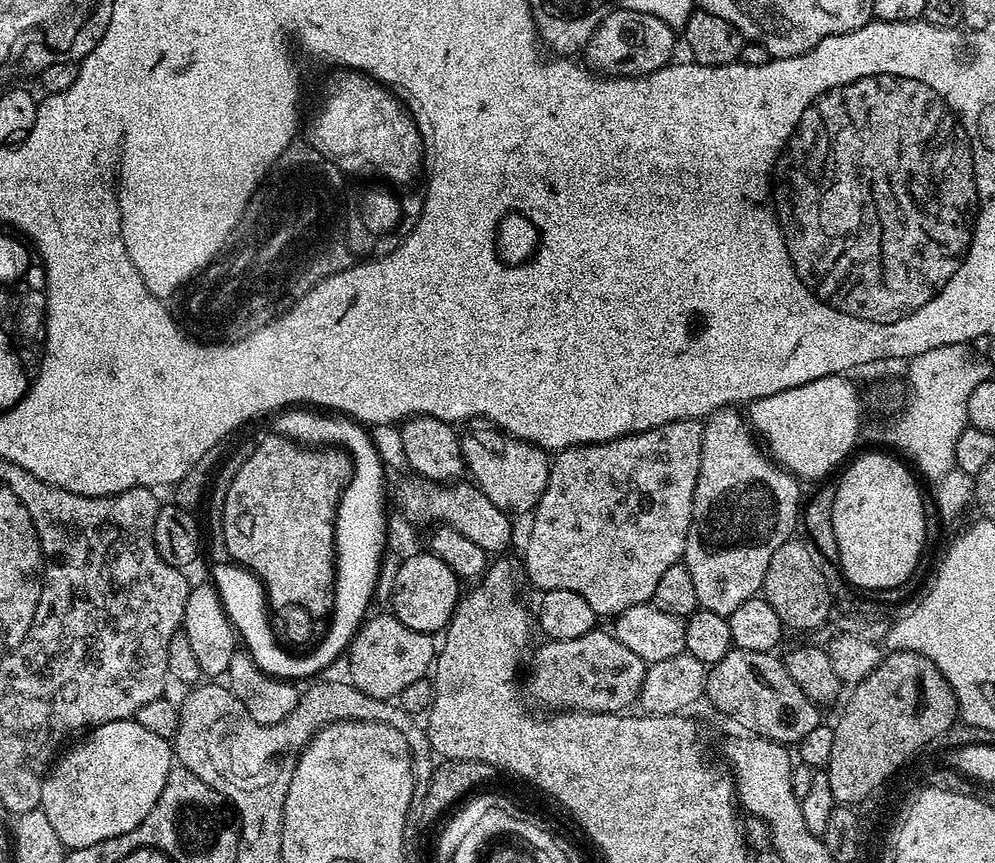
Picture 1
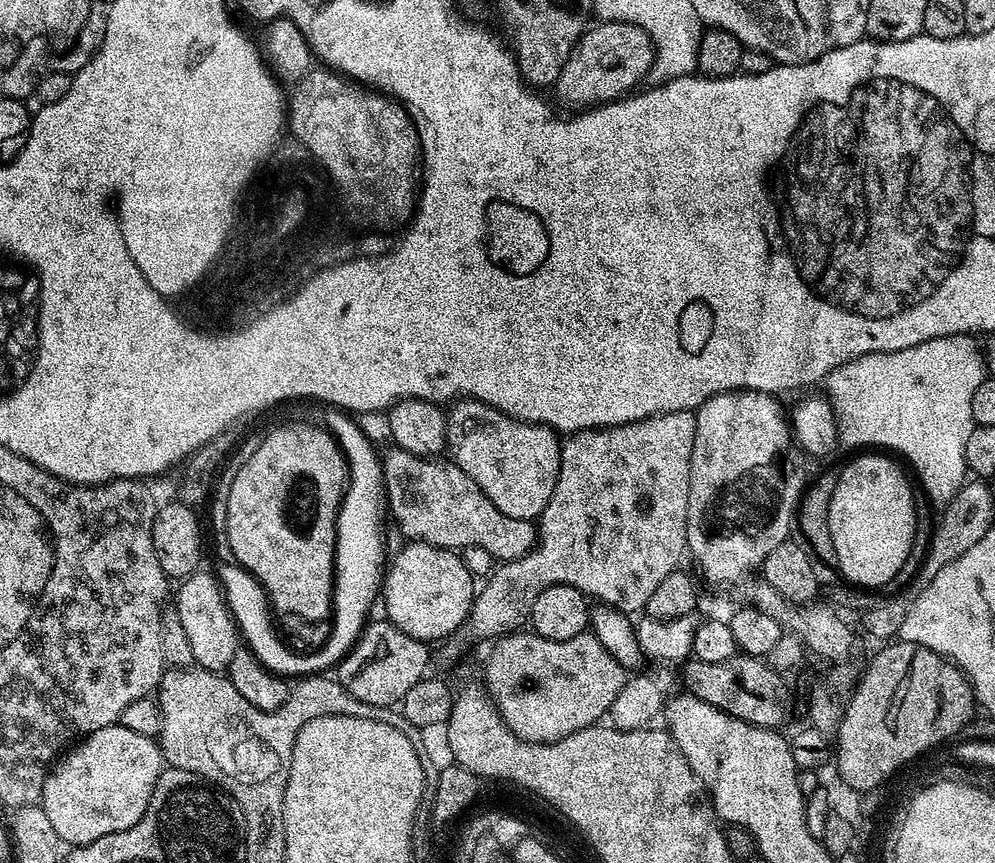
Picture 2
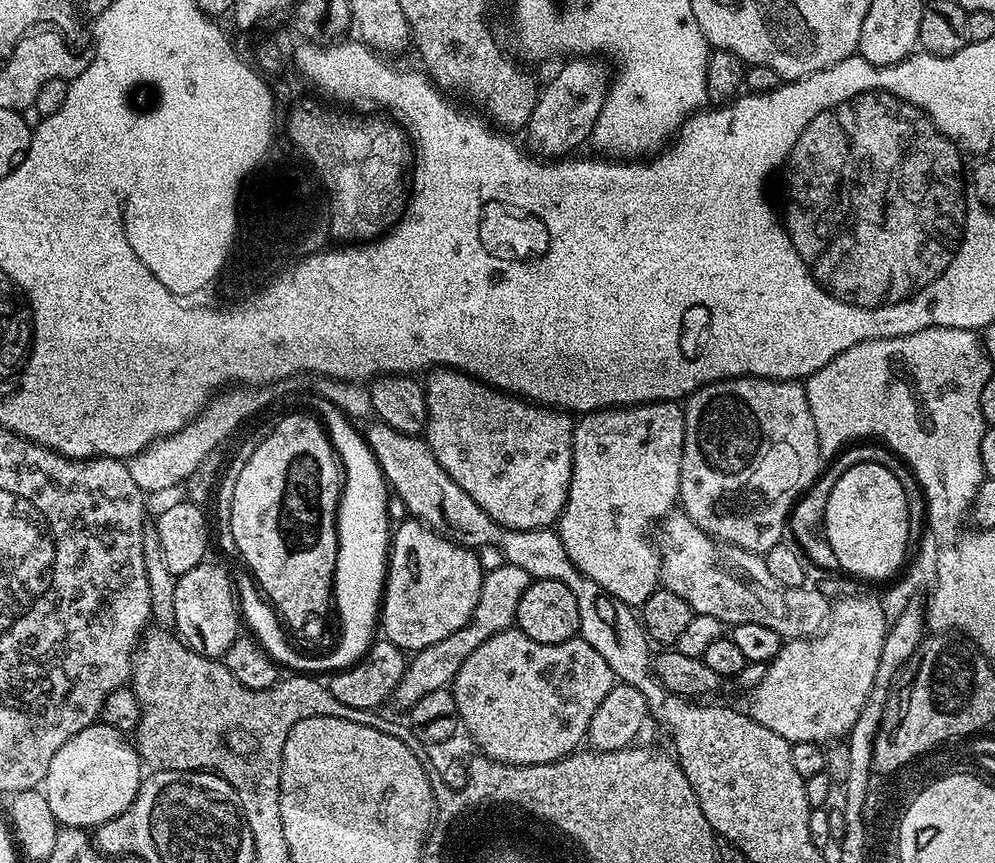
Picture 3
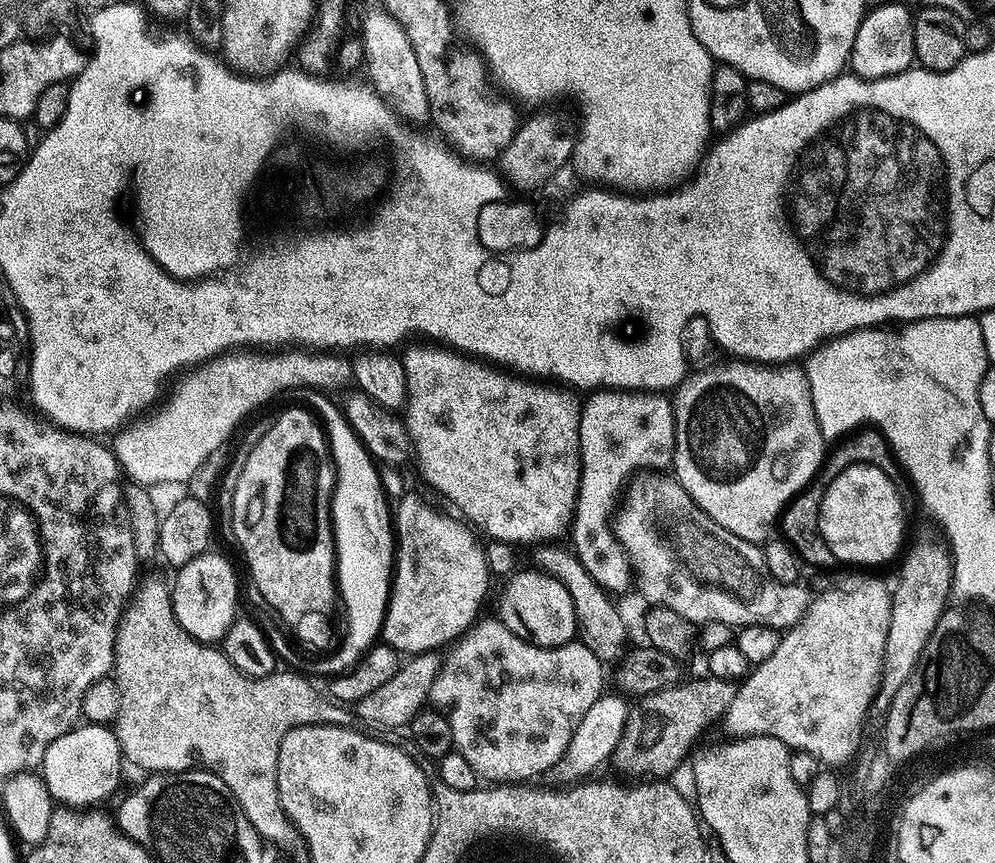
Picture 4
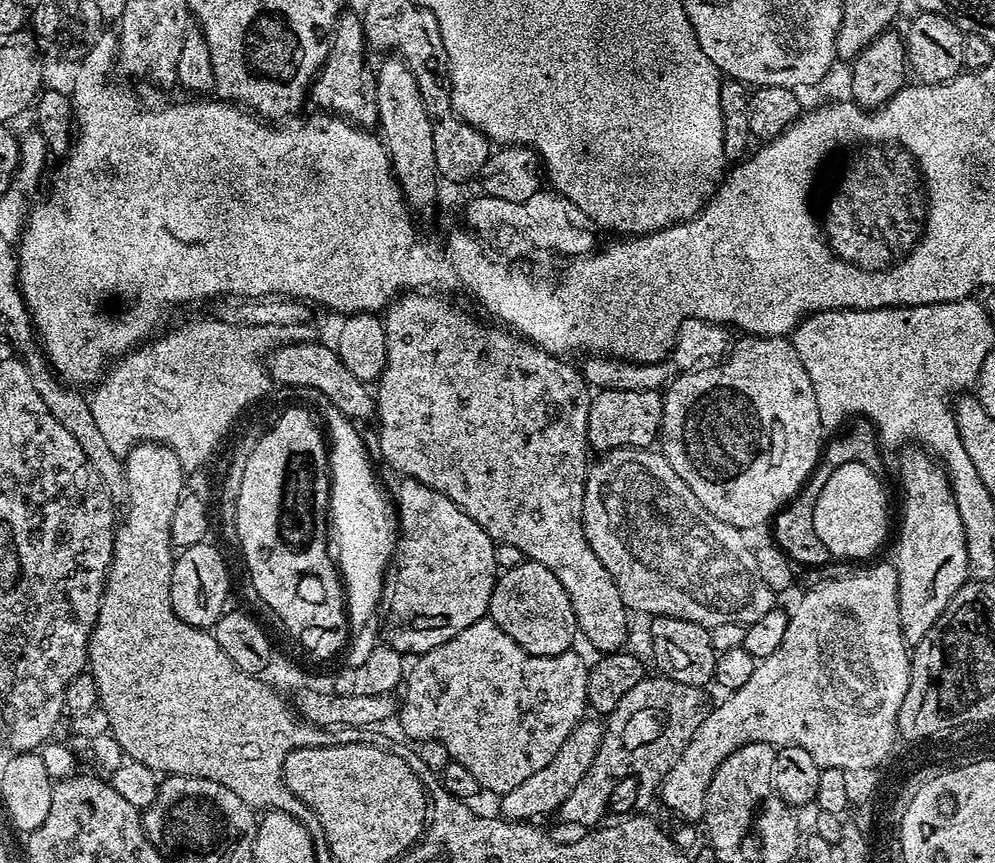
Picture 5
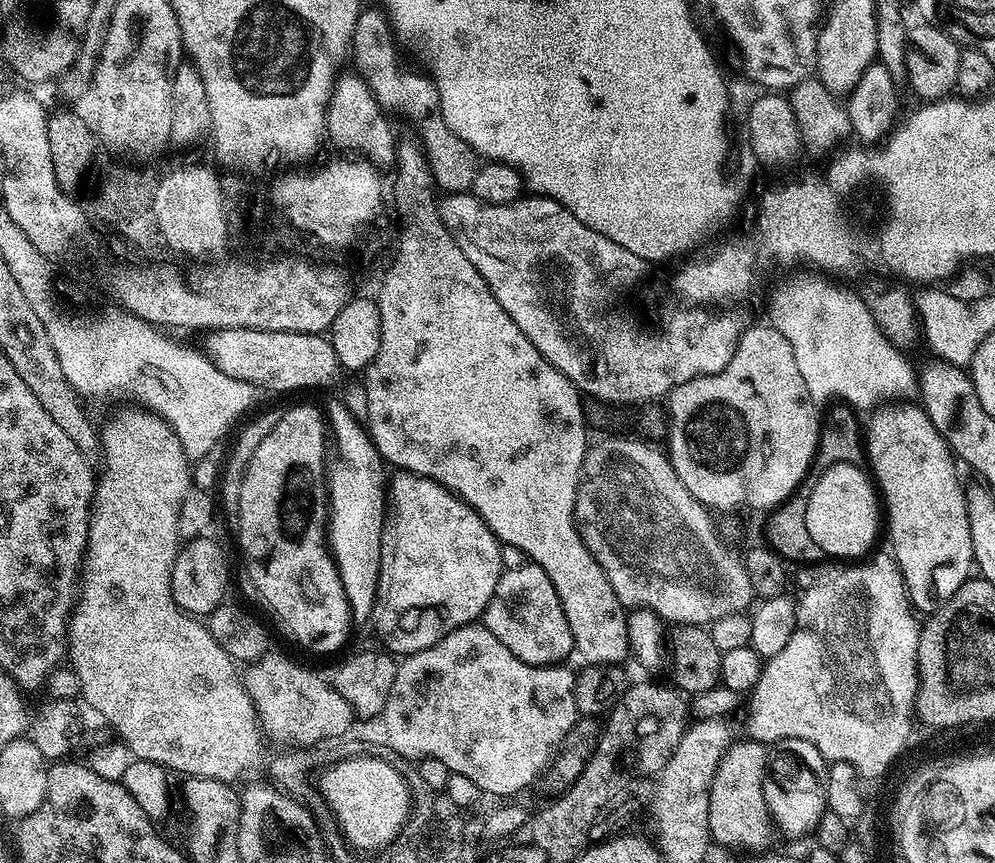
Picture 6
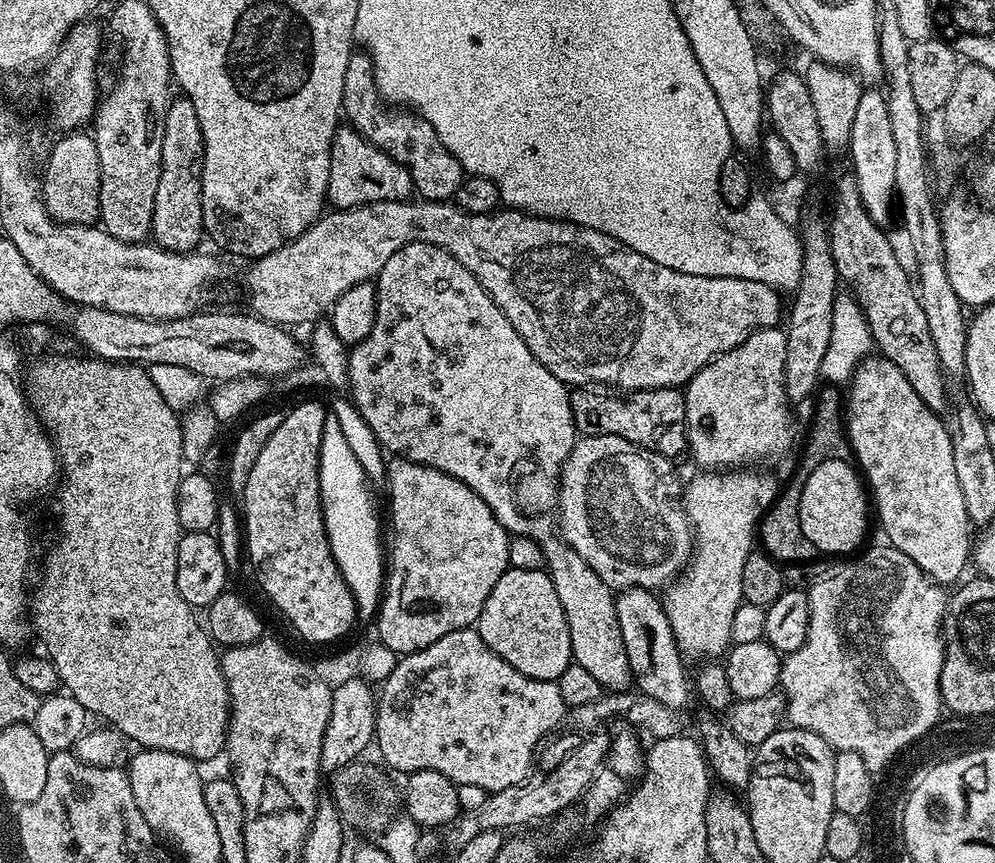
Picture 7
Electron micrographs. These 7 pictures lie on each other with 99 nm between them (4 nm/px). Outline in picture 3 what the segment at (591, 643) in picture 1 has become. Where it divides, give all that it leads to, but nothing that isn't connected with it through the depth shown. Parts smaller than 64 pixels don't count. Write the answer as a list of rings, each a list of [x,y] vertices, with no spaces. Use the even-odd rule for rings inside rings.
[[[513,626],[486,638],[486,642],[462,662],[450,687],[463,731],[465,728],[472,735],[483,755],[503,764],[530,766],[549,764],[577,751],[585,743],[594,710],[602,706],[602,698],[610,694],[613,683],[614,677],[610,666],[606,666],[606,658],[602,658],[590,642],[573,638],[557,644],[543,644],[534,642],[534,638]]]

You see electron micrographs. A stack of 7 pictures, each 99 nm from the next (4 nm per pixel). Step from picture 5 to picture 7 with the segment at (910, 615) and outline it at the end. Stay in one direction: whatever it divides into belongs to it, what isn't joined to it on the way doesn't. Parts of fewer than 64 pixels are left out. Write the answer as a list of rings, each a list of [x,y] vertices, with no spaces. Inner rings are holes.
[[[869,354],[865,356],[856,365],[856,372],[852,376],[850,387],[852,389],[846,392],[848,440],[852,444],[855,463],[866,481],[867,487],[870,489],[870,496],[874,501],[875,515],[876,512],[880,515],[880,524],[884,527],[885,534],[888,535],[887,543],[891,547],[902,550],[902,554],[906,554],[906,558],[913,560],[937,584],[949,586],[948,584],[953,583],[952,585],[955,585],[965,575],[965,573],[963,574],[964,567],[969,567],[970,564],[970,536],[968,540],[970,525],[968,515],[966,514],[966,502],[962,502],[962,489],[958,487],[958,474],[954,470],[954,446],[952,445],[952,433],[948,431],[947,423],[943,419],[940,421],[941,417],[935,412],[931,412],[926,406],[926,402],[922,402],[922,398],[918,398],[918,393],[914,391],[914,386],[910,386],[910,382],[906,382],[906,374],[902,374],[902,370],[898,370],[898,366],[894,366],[894,362],[890,362],[882,355]]]

